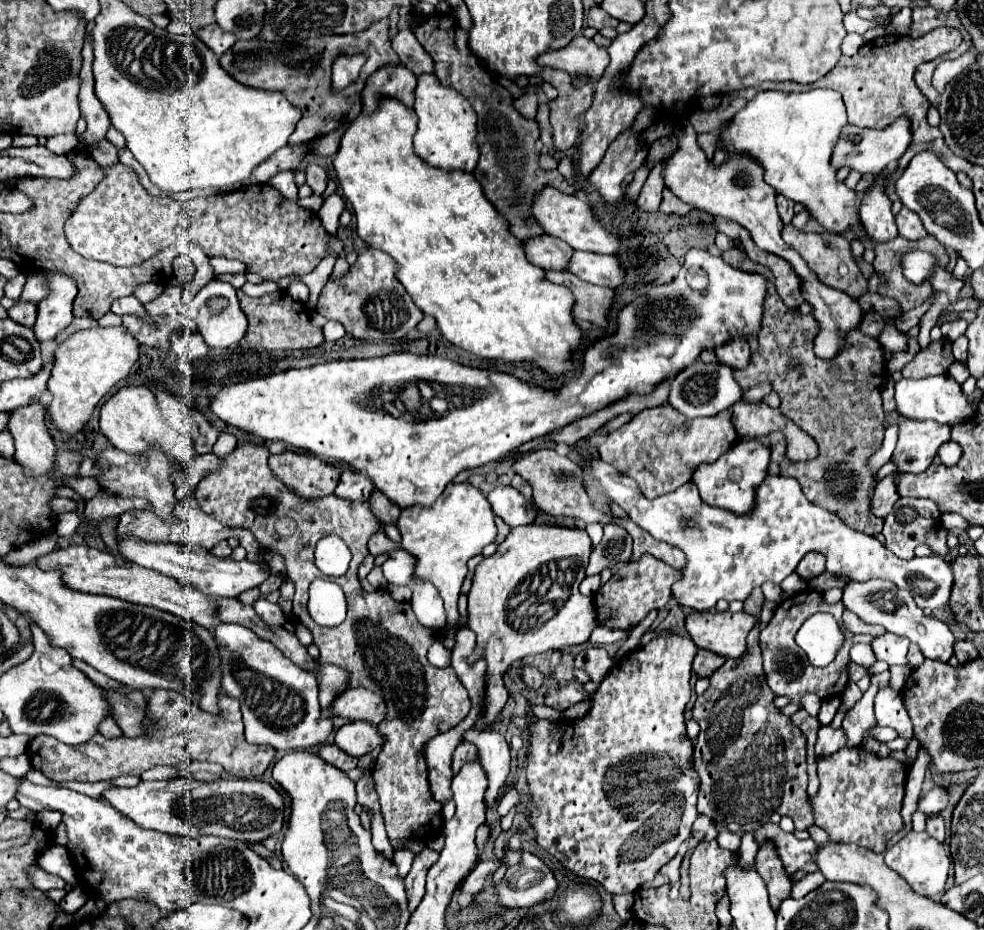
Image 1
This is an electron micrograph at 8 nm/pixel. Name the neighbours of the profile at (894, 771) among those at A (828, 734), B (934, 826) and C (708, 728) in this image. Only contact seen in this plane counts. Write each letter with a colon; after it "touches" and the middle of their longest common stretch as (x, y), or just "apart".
A: touches (831, 754)
B: apart
C: touches (812, 810)

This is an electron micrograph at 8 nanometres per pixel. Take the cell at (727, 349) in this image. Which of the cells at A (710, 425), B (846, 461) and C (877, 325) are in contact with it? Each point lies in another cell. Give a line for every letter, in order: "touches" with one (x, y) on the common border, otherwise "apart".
A: apart
B: touches (746, 366)
C: apart

